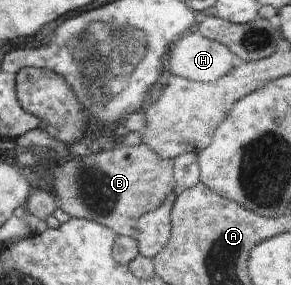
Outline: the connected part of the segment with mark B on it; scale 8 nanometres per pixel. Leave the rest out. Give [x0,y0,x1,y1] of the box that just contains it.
[53,145,174,239]

